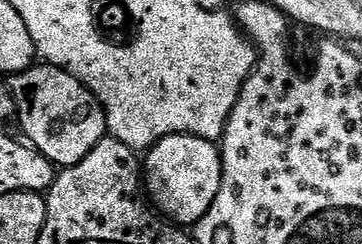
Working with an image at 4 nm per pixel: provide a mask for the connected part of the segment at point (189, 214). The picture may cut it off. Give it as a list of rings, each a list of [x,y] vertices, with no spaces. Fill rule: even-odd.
[[[197,135],[166,137],[147,148],[142,159],[142,182],[155,210],[176,225],[195,225],[214,205],[223,180],[221,148],[213,140]]]

